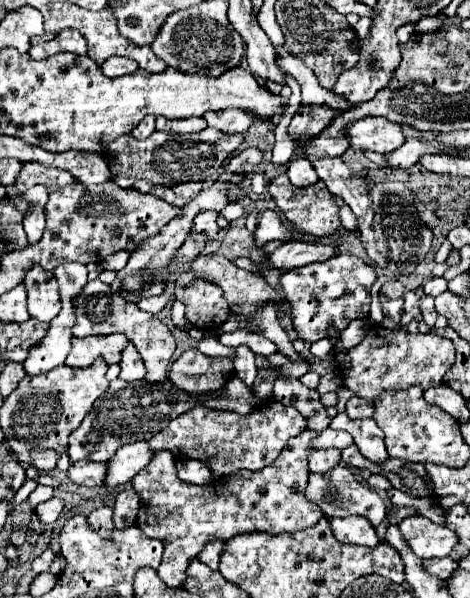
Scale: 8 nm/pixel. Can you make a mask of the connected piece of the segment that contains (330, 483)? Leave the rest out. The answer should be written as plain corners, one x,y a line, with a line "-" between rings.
338,465
326,475
312,475
310,473
306,497
316,501
316,505
322,507
326,517
328,515
362,515
374,527
378,527
386,519
386,507
384,507
384,501
380,499
380,495
374,489
360,485
360,481
354,477
350,467
346,467
346,465

